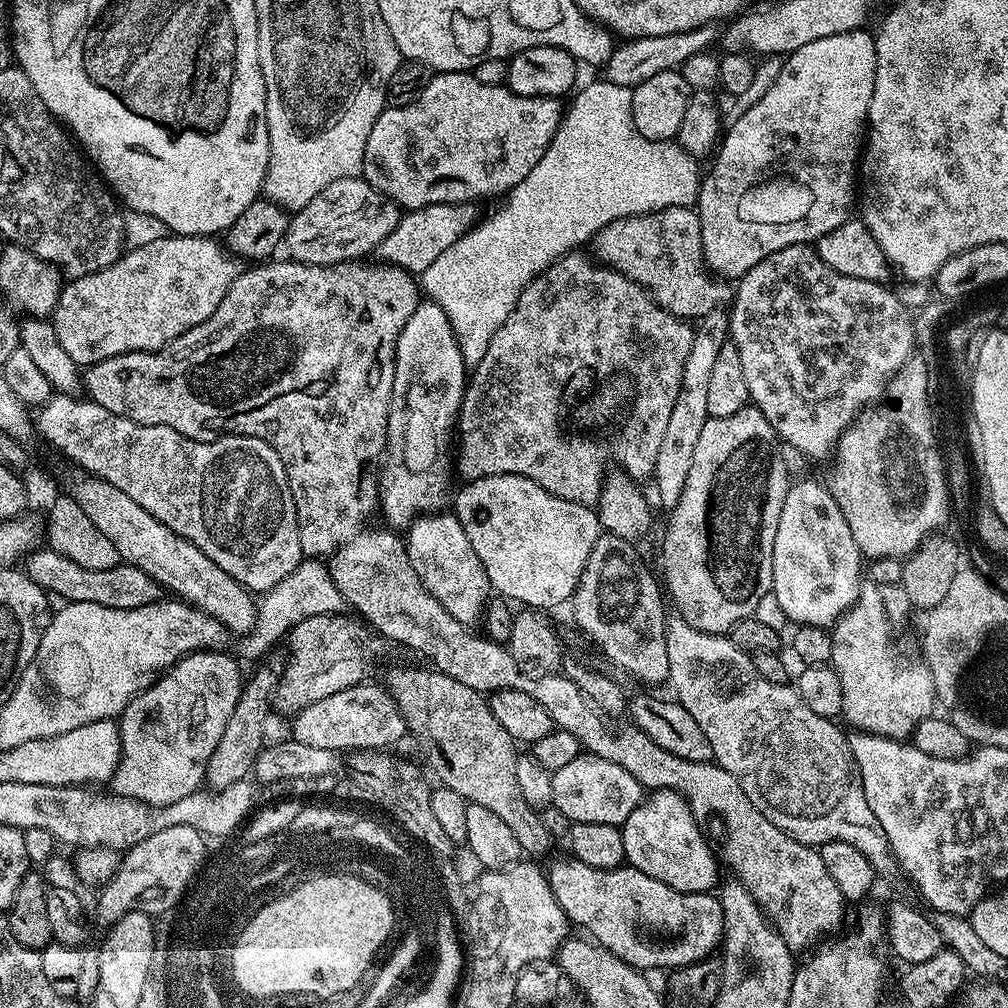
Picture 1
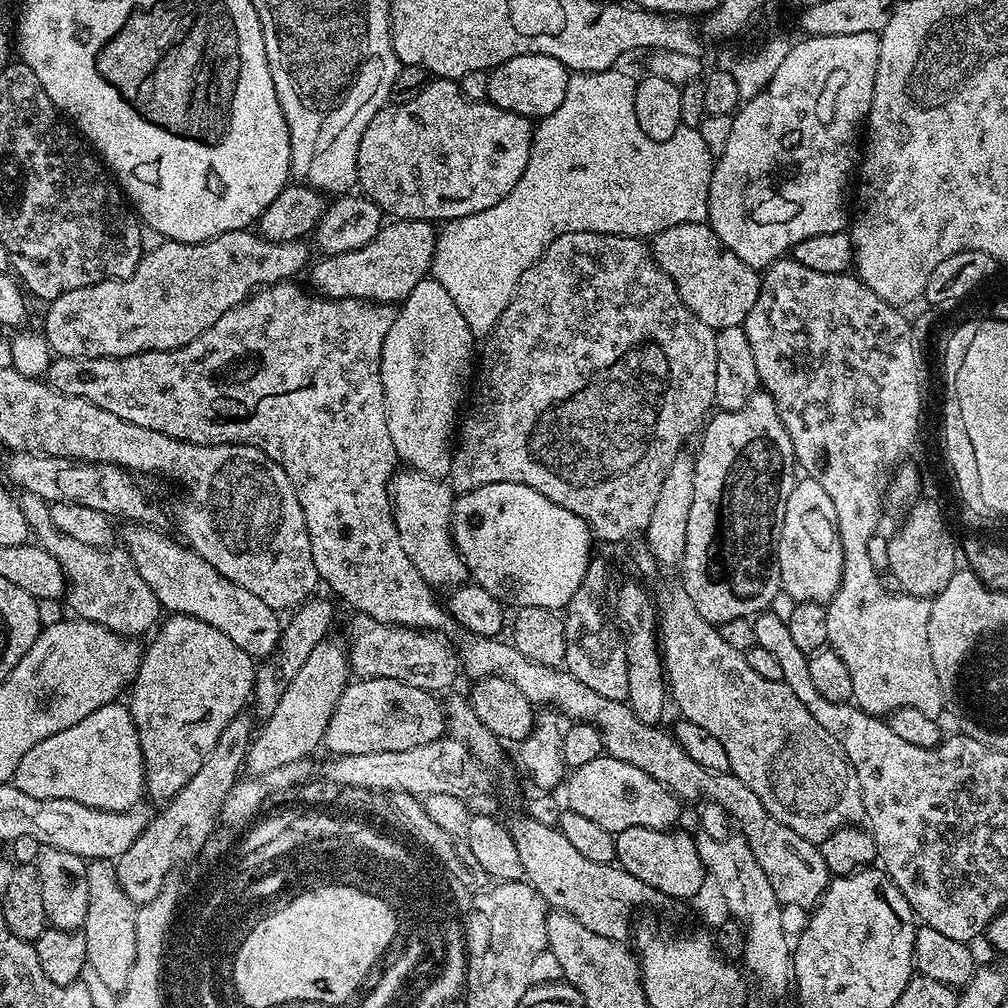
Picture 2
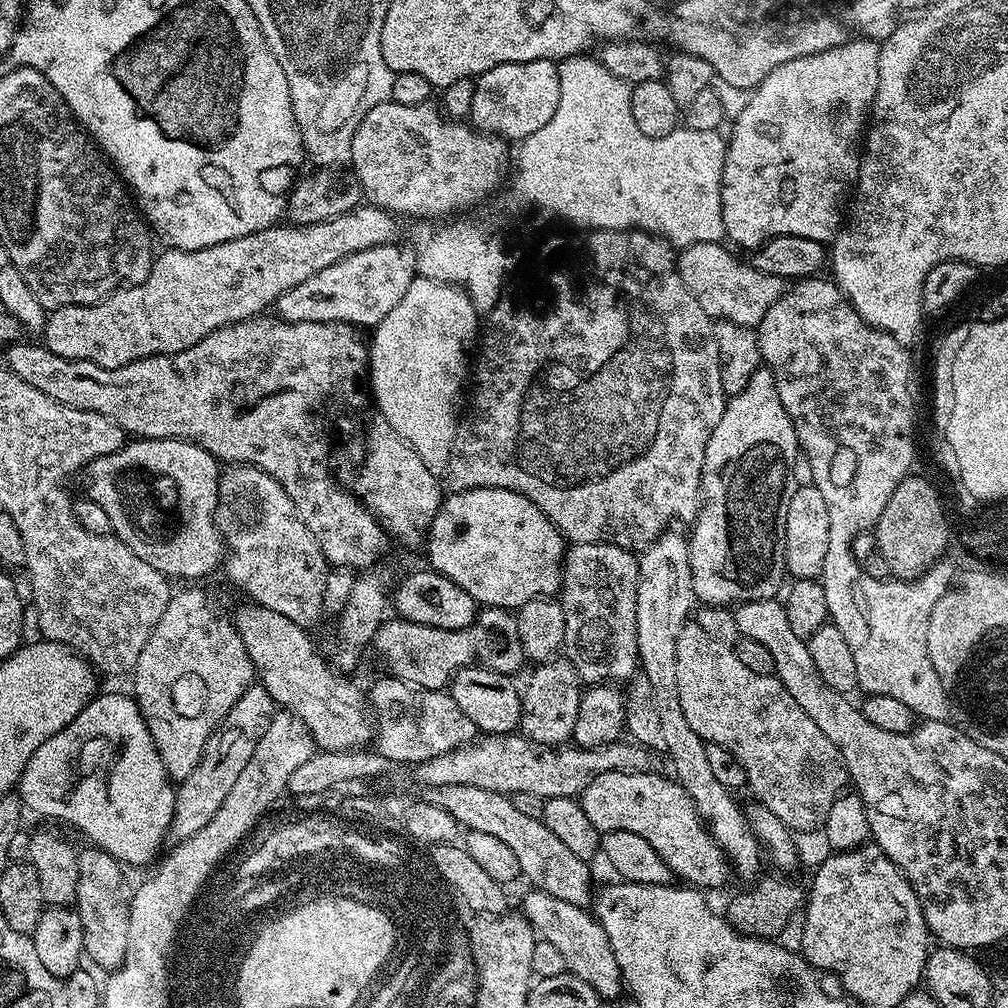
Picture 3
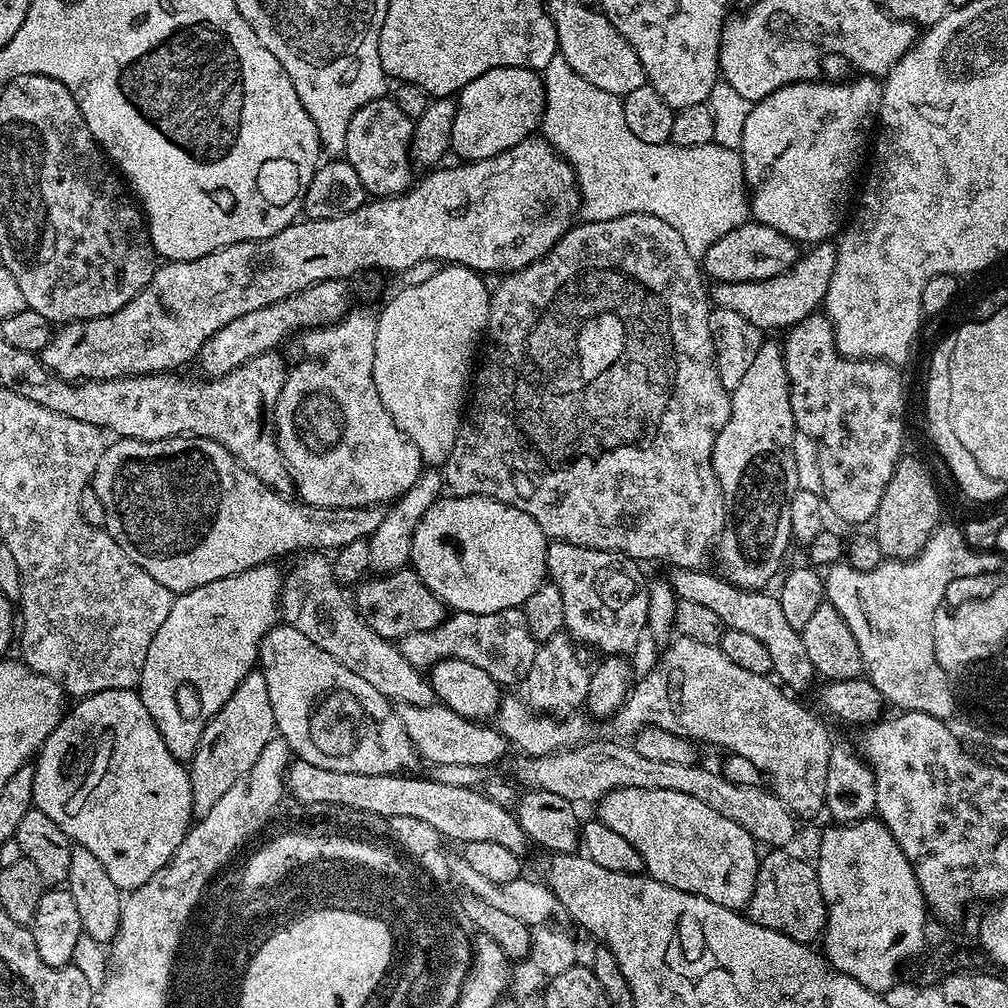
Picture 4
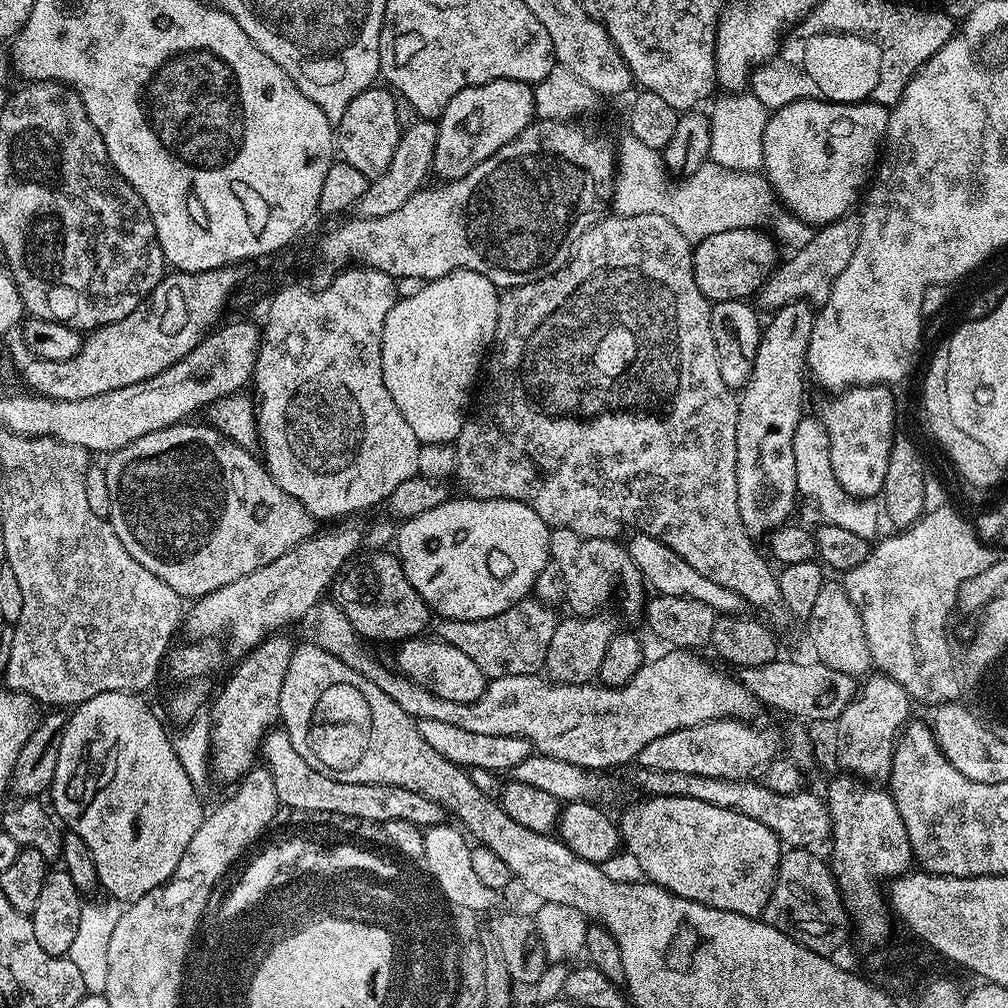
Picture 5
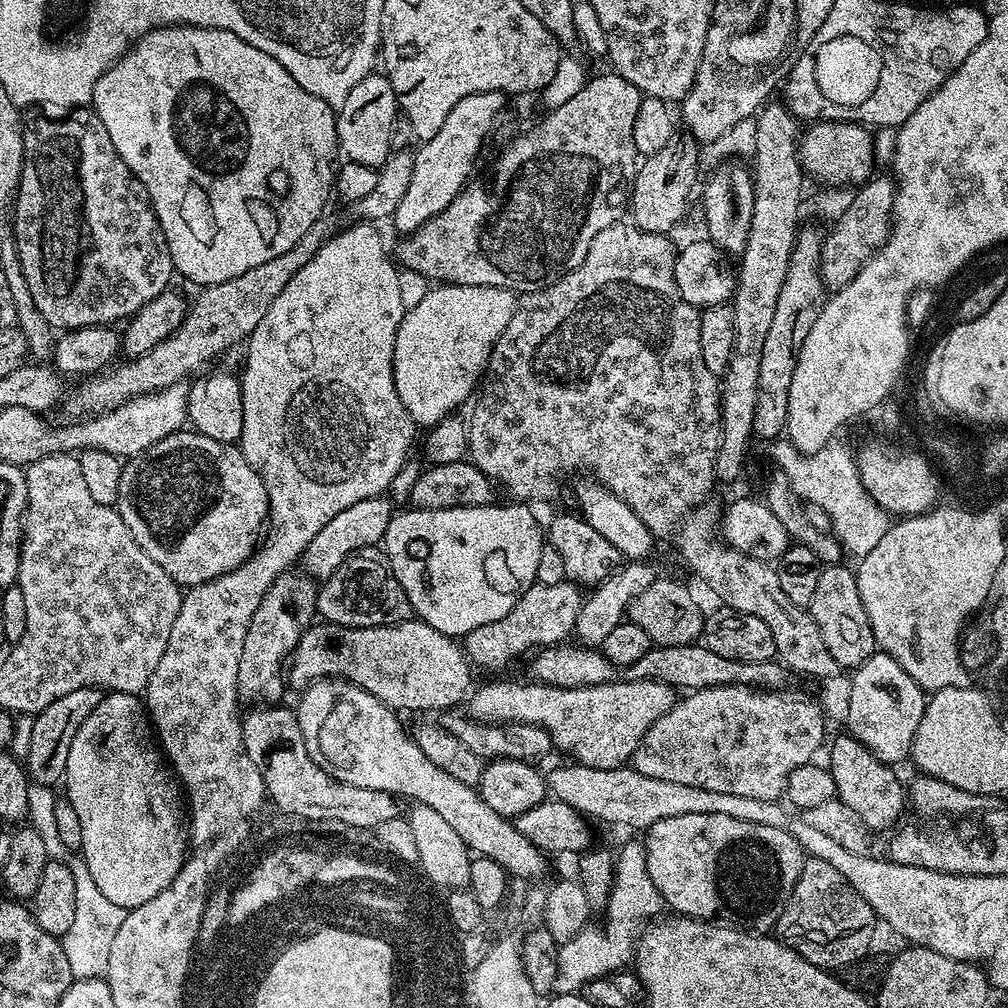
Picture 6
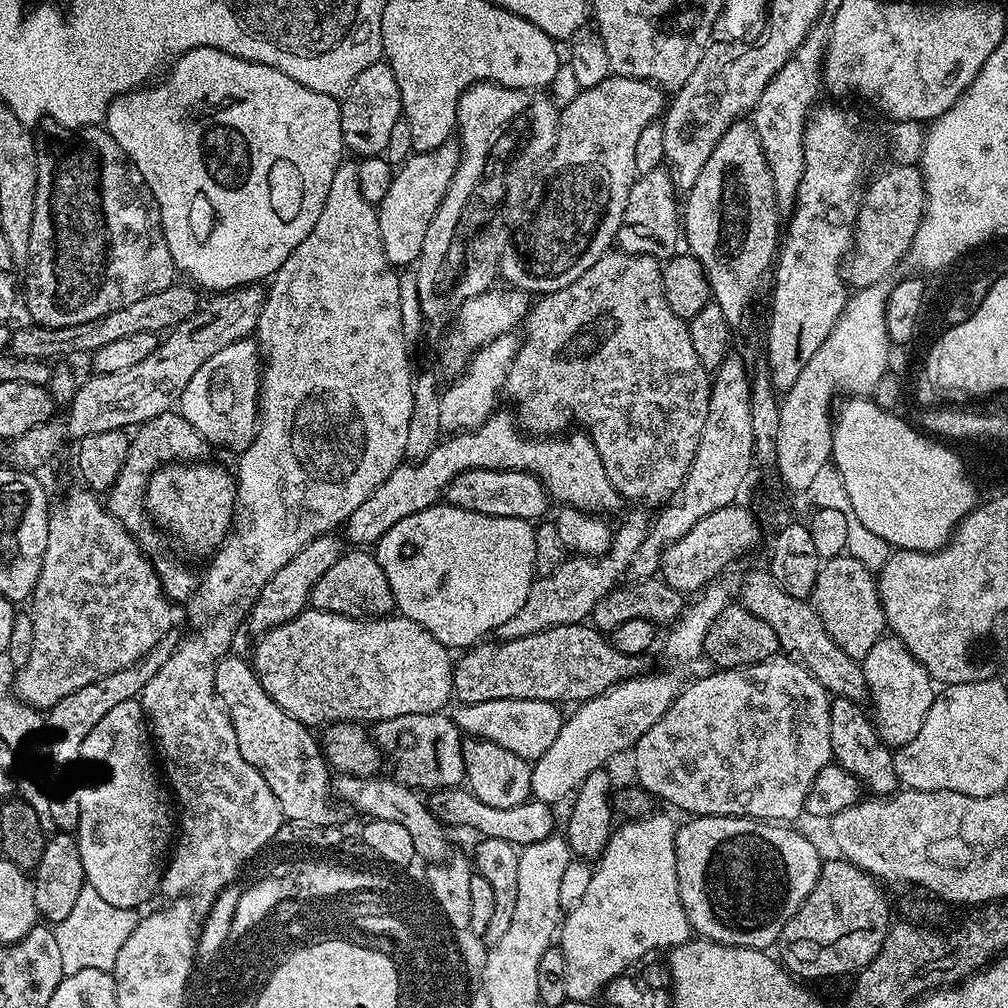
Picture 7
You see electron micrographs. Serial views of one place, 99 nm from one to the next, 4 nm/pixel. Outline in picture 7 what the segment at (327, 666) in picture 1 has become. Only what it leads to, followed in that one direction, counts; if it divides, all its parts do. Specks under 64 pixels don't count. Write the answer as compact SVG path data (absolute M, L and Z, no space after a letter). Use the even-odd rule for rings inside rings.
M632 512L624 520L624 525L619 529L615 529L612 546L599 558L590 556L573 555L571 558L562 562L562 566L558 566L558 570L554 570L554 574L542 576L533 579L530 586L530 594L526 598L526 602L522 606L522 610L518 610L518 614L514 614L514 618L509 618L503 626L498 630L498 636L501 641L514 640L516 638L526 638L526 634L538 634L542 630L550 630L554 626L566 626L567 624L583 624L589 619L594 610L594 606L598 606L598 602L602 597L607 596L613 588L617 587L625 579L626 573L632 567L632 560L640 553L642 542L648 536L650 527L650 516L644 512Z

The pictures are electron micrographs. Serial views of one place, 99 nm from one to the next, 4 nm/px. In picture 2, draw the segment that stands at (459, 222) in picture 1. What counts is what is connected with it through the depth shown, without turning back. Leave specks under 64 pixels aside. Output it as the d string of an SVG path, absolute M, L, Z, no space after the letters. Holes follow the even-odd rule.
M393 219L388 223L366 246L337 256L324 256L316 265L313 263L311 287L329 300L371 300L378 304L403 302L416 283L429 275L438 232L426 220Z

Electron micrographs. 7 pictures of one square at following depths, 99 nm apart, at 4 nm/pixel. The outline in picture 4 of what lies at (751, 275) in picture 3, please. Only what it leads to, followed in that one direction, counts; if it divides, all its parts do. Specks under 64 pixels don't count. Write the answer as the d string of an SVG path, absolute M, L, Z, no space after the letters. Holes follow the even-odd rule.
M821 242L809 247L801 255L800 261L786 274L778 274L769 280L751 280L737 284L713 283L710 288L710 300L717 308L737 311L742 314L742 318L754 322L754 326L761 330L787 330L802 318L813 315L823 305L835 265L836 244Z

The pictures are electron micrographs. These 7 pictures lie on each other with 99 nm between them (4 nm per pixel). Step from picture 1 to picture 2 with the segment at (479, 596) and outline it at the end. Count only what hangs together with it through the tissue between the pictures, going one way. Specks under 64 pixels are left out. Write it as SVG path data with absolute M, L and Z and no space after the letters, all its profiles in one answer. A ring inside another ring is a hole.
M400 470L390 481L390 495L396 533L402 542L402 550L406 550L410 562L414 562L414 570L418 570L418 574L422 574L436 590L451 590L463 585L470 573L452 539L453 489L443 479Z

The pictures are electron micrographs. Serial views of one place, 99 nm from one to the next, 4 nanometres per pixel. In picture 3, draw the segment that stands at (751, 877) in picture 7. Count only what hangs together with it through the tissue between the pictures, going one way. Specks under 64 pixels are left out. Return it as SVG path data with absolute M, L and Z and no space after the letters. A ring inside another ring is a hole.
M607 772L598 774L584 787L584 791L578 797L582 810L586 810L586 818L590 818L593 826L601 832L617 832L618 830L630 830L638 838L646 838L654 850L658 850L658 858L670 866L673 877L680 876L685 885L697 890L709 890L708 888L720 888L727 882L728 876L733 875L732 865L728 863L728 857L712 839L703 819L696 812L694 802L690 794L675 779L664 777L660 772Z

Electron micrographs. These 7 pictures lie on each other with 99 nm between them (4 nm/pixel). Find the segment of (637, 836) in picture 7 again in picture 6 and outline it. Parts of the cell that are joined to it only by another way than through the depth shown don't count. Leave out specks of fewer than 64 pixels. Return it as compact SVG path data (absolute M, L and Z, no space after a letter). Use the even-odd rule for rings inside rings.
M636 842L636 844L626 845L621 852L615 853L614 859L616 861L616 874L612 881L612 893L608 899L608 906L602 913L604 925L599 928L596 922L589 923L588 927L581 930L577 936L560 944L558 974L554 978L555 995L571 996L579 993L590 982L594 982L594 978L610 976L613 972L621 971L625 966L631 965L634 960L636 945L645 935L646 925L655 921L663 913L660 911L665 911L664 900L660 897L660 892L654 886L654 882L646 870L646 854L644 853L643 843Z

